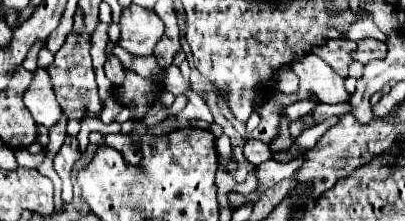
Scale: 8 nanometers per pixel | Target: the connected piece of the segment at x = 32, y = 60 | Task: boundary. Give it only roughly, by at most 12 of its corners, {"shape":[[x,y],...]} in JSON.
{"shape":[[36,43],[22,66],[34,72],[38,68],[38,51],[44,43]]}

